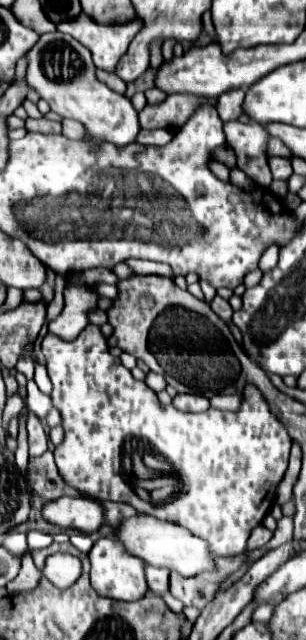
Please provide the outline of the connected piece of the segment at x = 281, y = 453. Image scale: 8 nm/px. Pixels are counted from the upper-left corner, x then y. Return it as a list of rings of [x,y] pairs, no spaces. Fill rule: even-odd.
[[[88,325],[88,329],[84,329],[84,333],[72,341],[64,341],[54,333],[46,333],[42,341],[42,353],[46,357],[46,369],[54,385],[52,403],[62,415],[64,441],[54,449],[54,459],[66,485],[88,497],[130,503],[138,513],[178,523],[196,537],[208,541],[216,557],[232,557],[246,551],[250,531],[262,523],[276,501],[276,487],[288,467],[290,453],[290,437],[286,429],[276,421],[276,417],[272,417],[272,413],[268,413],[268,405],[264,405],[264,397],[256,387],[248,387],[244,391],[242,409],[236,413],[218,409],[208,409],[204,413],[184,413],[172,405],[160,405],[156,393],[144,381],[136,381],[132,373],[120,365],[120,359],[108,353],[106,337],[98,325]],[[154,455],[164,457],[182,483],[182,491],[174,493],[160,505],[150,503],[152,489],[158,487],[158,483],[156,471],[144,463],[144,459]]]

